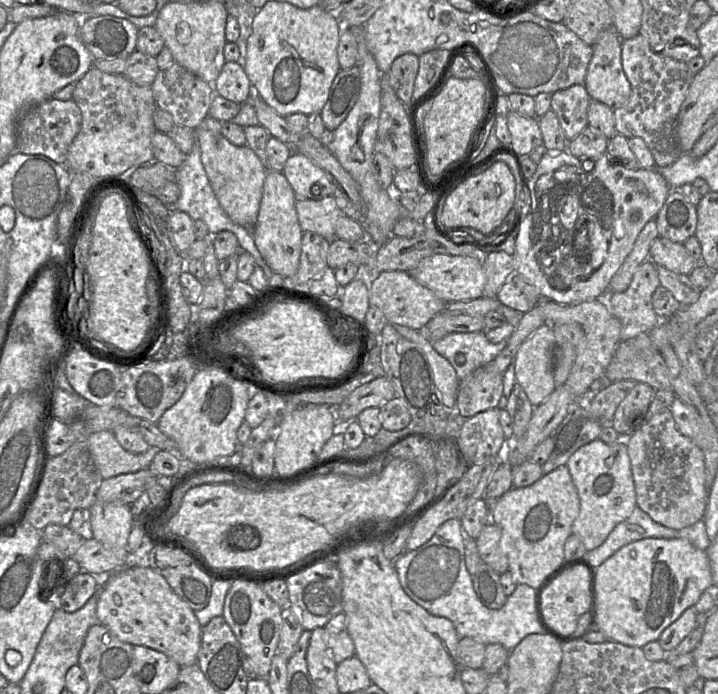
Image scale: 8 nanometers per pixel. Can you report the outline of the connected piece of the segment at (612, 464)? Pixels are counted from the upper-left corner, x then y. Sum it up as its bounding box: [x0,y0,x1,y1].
[567,437,637,551]

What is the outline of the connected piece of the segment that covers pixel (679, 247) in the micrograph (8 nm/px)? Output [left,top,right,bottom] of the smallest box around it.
[650,238,699,275]

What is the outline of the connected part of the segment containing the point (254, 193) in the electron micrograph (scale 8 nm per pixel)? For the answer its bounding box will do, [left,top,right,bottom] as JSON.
[195,126,267,228]

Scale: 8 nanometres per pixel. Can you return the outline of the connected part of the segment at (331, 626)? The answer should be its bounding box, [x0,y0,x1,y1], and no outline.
[324,612,355,664]

